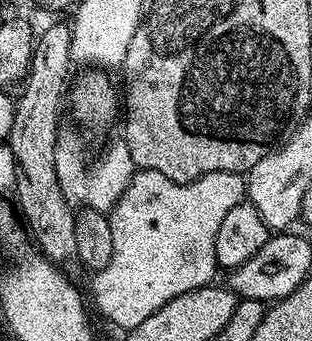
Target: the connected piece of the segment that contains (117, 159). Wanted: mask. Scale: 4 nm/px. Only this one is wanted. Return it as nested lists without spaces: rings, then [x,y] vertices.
[[[60,134],[59,144],[55,147],[55,164],[59,184],[72,208],[91,207],[95,211],[104,213],[109,212],[122,197],[130,183],[131,176],[137,170],[133,157],[129,157],[127,142],[122,137],[116,138],[116,143],[109,144],[104,149],[103,156],[96,161],[95,167],[90,167],[87,164],[87,155],[83,152],[82,141],[75,135]]]

